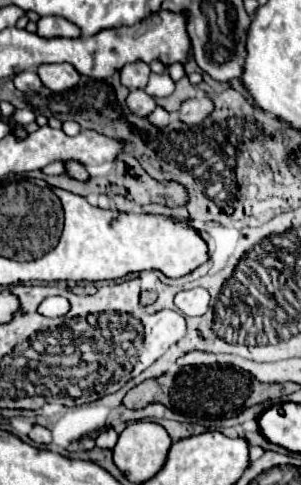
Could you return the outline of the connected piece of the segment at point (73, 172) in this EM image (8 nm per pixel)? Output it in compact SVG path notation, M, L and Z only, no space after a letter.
M66 160L64 168L66 168L66 176L72 178L72 180L78 180L78 182L88 182L90 180L86 164L82 164L78 160Z

